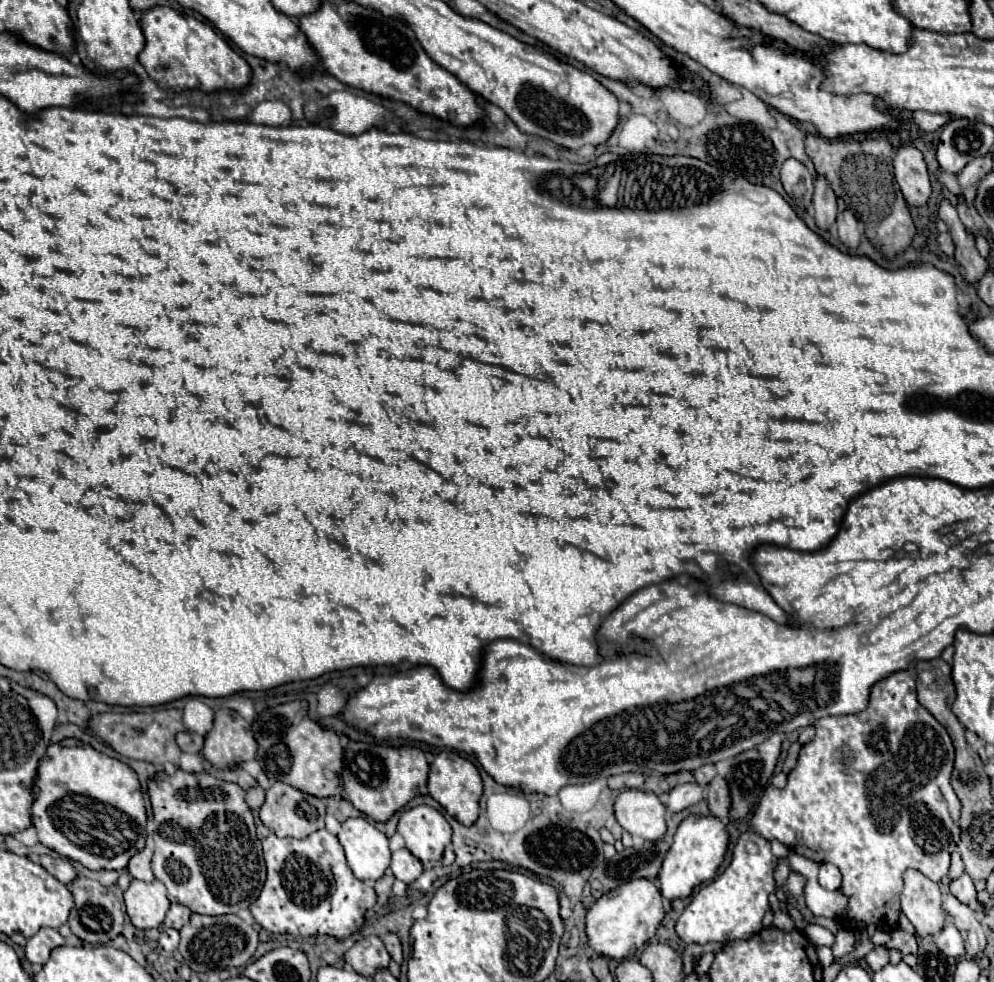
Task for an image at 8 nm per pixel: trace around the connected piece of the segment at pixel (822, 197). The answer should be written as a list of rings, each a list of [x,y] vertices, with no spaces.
[[[821,176],[815,178],[815,196],[813,196],[813,218],[821,230],[831,230],[837,220],[837,198],[829,182]]]

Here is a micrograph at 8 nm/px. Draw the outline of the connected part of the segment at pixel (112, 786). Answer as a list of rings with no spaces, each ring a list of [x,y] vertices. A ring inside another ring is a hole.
[[[63,738],[47,748],[47,754],[39,760],[37,776],[35,776],[35,798],[31,804],[31,820],[37,828],[39,842],[59,856],[81,862],[89,870],[123,870],[127,868],[129,858],[143,850],[145,846],[145,804],[141,794],[141,784],[137,774],[123,762],[83,744],[75,738]],[[99,828],[103,830],[103,838],[99,838]]]

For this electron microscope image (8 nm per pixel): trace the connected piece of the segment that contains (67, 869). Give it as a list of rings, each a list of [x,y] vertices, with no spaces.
[[[41,856],[41,866],[53,874],[59,882],[63,884],[69,884],[73,882],[73,878],[77,878],[77,872],[75,868],[69,864],[69,860],[65,858],[51,858],[51,856]]]

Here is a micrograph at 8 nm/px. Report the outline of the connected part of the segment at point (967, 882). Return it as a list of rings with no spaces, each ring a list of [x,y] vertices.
[[[965,872],[963,876],[959,876],[959,878],[951,880],[949,888],[951,888],[951,894],[953,894],[953,896],[957,896],[957,898],[959,898],[961,902],[965,902],[965,904],[973,904],[973,902],[975,902],[975,898],[977,898],[977,892],[975,892],[973,880],[969,878],[969,874],[967,874],[967,872]]]

